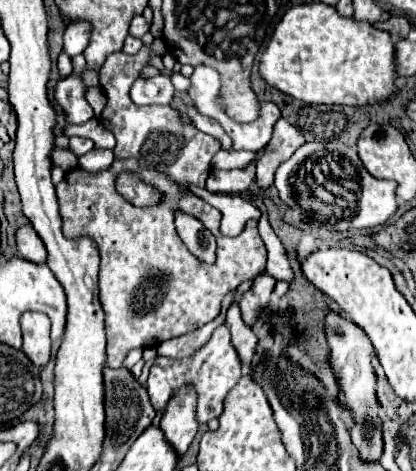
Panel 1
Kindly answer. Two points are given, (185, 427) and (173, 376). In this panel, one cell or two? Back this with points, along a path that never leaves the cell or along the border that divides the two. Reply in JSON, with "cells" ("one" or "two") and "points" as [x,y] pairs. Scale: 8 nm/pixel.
{"cells":"two","points":[[163,413],[166,411],[168,402],[178,393],[178,390],[181,387],[190,385],[196,391],[197,404],[195,413],[196,422],[199,425]]}

